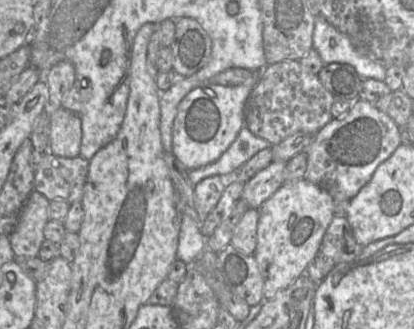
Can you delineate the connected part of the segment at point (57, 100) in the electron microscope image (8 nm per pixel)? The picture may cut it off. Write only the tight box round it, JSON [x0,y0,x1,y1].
[40,60,75,114]

